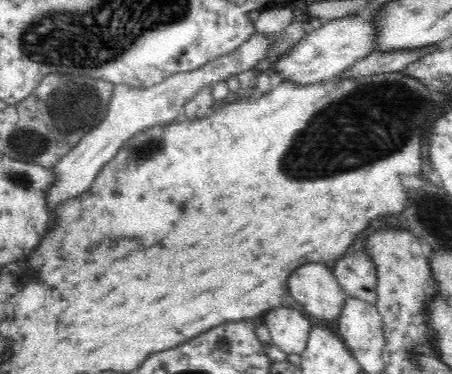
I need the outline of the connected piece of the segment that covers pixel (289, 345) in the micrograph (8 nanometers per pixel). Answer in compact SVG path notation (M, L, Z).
M278 305L270 308L266 311L264 324L270 331L271 342L287 355L304 352L311 323L299 307Z

